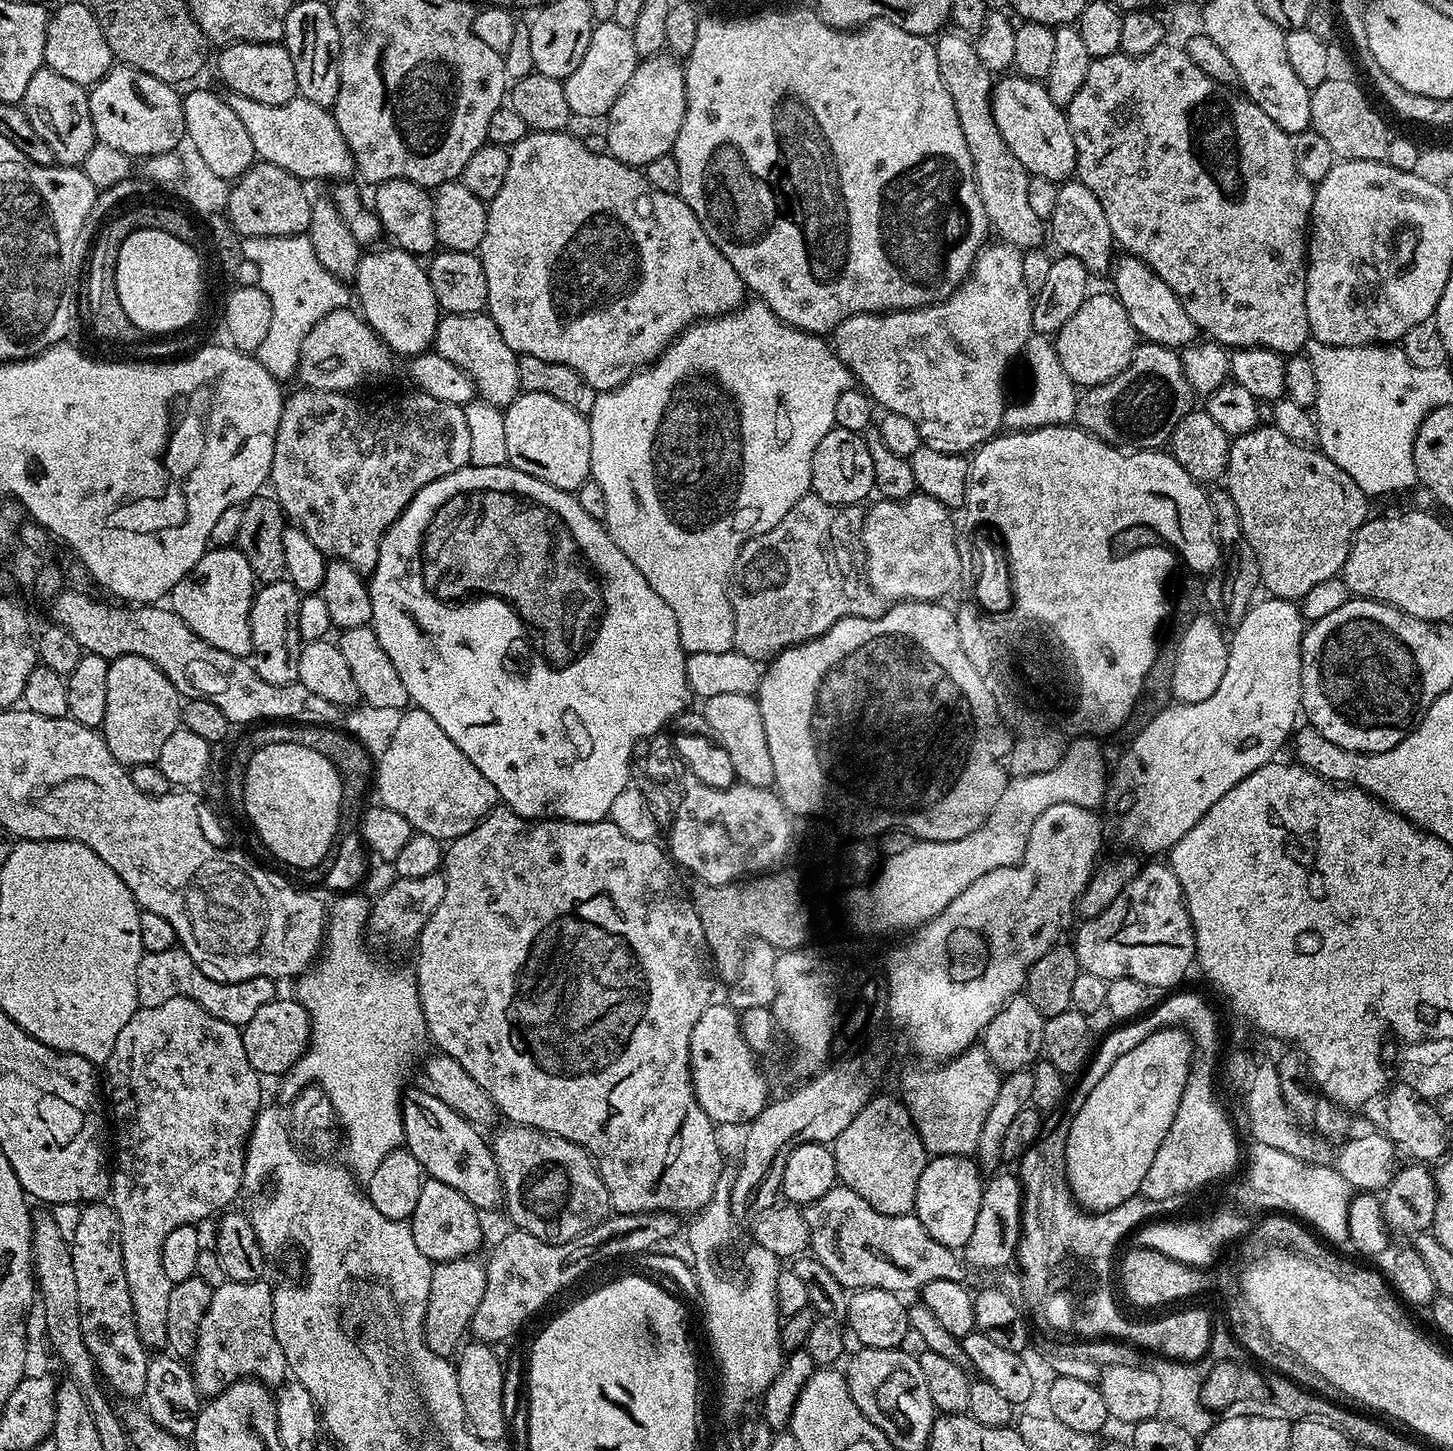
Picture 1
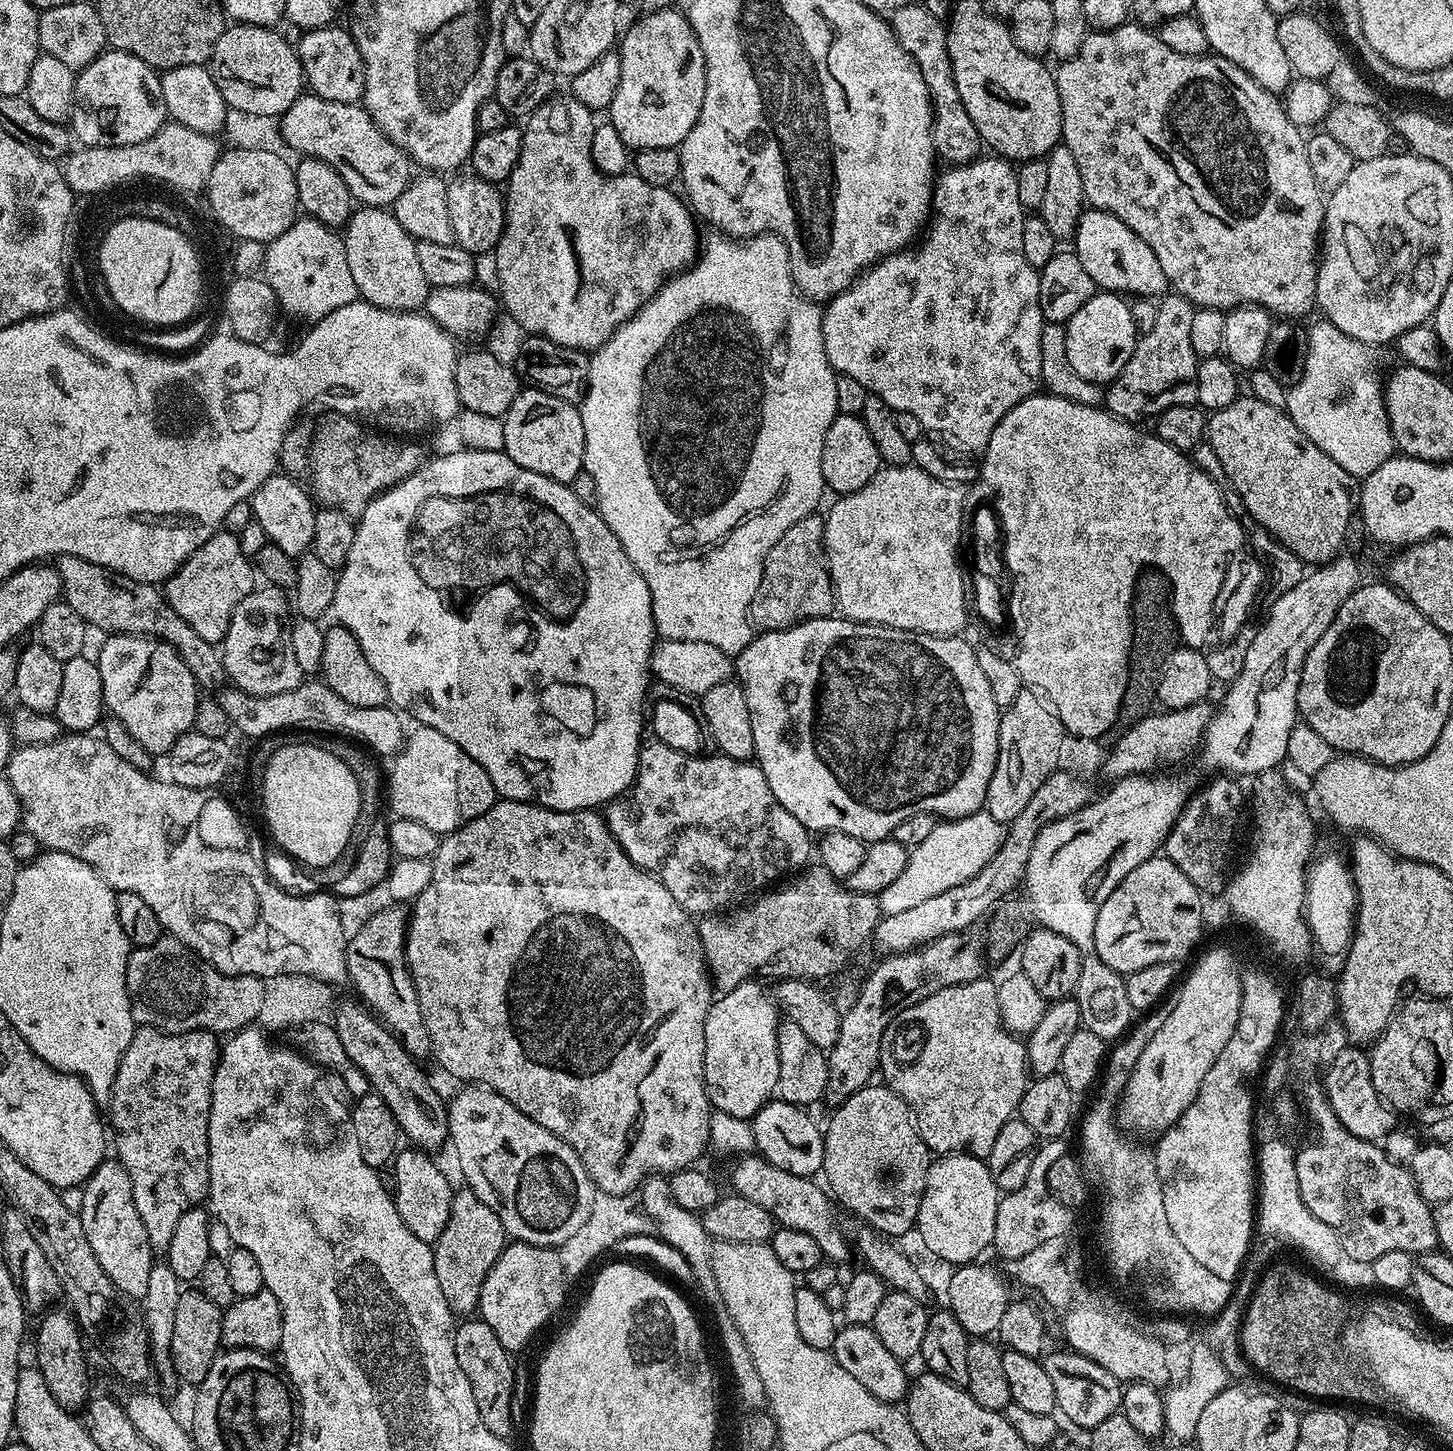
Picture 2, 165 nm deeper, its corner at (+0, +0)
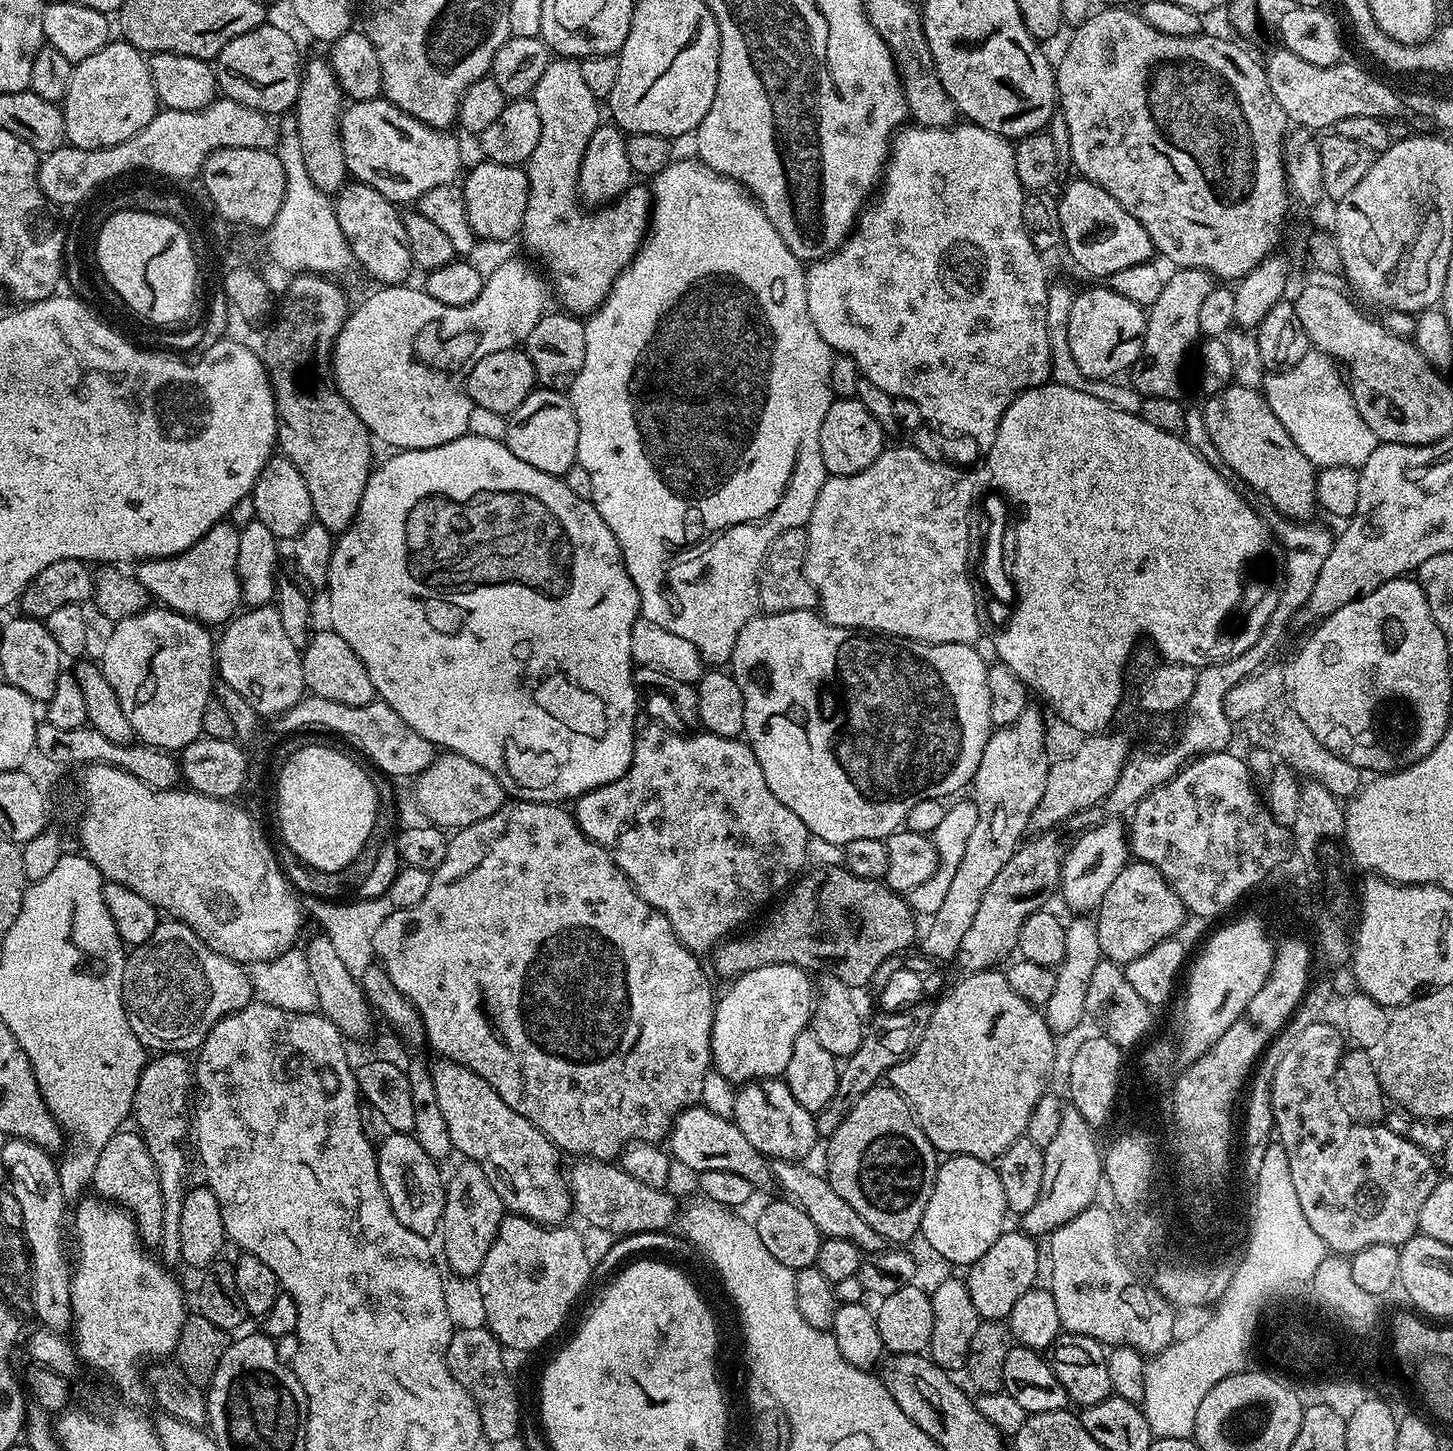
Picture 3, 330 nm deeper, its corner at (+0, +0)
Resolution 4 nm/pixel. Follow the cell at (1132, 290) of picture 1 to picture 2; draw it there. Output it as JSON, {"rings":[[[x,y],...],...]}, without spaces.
{"rings":[[[1093,207],[1085,210],[1076,223],[1075,244],[1074,253],[1081,260],[1083,269],[1092,277],[1097,289],[1117,294],[1133,292],[1136,296],[1156,296],[1155,298],[1163,297],[1169,291],[1168,279],[1166,274],[1162,274],[1162,265],[1158,263],[1154,250],[1150,250],[1150,246],[1146,246],[1146,242],[1142,242],[1142,238],[1138,238],[1130,226],[1126,226],[1126,222],[1118,222],[1114,214]]]}

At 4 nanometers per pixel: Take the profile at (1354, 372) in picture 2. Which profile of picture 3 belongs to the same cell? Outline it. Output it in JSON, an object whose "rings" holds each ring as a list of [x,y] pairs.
{"rings":[[[1309,350],[1306,358],[1298,362],[1298,366],[1285,372],[1271,373],[1265,379],[1262,391],[1268,399],[1270,410],[1274,410],[1278,422],[1286,426],[1286,434],[1294,438],[1298,450],[1302,450],[1302,454],[1306,454],[1306,458],[1310,458],[1310,462],[1316,465],[1317,469],[1352,467],[1358,470],[1366,462],[1366,458],[1374,454],[1378,443],[1374,430],[1370,430],[1370,426],[1362,422],[1362,414],[1358,414],[1358,406],[1354,406],[1352,389],[1347,379],[1342,375],[1336,361],[1325,352]]]}

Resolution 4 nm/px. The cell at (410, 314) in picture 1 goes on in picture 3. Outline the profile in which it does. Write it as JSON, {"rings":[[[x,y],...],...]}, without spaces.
{"rings":[[[359,182],[345,183],[344,187],[335,193],[334,203],[338,226],[342,226],[342,234],[354,254],[357,265],[361,269],[365,268],[374,279],[380,280],[376,282],[381,285],[403,285],[407,281],[404,279],[407,278],[408,271],[413,271],[414,265],[412,263],[412,255],[408,249],[408,239],[406,238],[401,209],[393,204],[391,200],[387,200],[382,194],[378,194],[378,190]]]}

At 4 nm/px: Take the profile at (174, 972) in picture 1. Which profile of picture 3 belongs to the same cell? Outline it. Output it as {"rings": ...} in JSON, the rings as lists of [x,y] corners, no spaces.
{"rings":[[[161,919],[160,925],[144,944],[135,945],[127,953],[122,974],[122,998],[130,1030],[145,1042],[157,1040],[157,1053],[178,1052],[192,1054],[204,1045],[210,1030],[223,1016],[237,1012],[253,1003],[252,977],[243,963],[210,950],[183,920]]]}

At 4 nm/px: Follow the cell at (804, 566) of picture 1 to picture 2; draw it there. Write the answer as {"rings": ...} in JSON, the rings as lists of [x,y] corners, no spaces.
{"rings":[[[813,514],[802,518],[802,522],[794,522],[794,526],[774,542],[774,550],[766,554],[762,582],[752,599],[750,619],[760,630],[791,628],[803,620],[831,617],[835,602],[832,579],[824,562],[824,522]]]}

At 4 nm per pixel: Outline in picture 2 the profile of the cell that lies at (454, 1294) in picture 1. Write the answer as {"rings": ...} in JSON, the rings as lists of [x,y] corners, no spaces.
{"rings":[[[460,1186],[453,1191],[452,1201],[450,1202],[450,1218],[446,1222],[446,1230],[442,1230],[442,1234],[437,1238],[433,1247],[432,1253],[434,1254],[434,1274],[438,1274],[438,1286],[442,1286],[442,1294],[446,1294],[446,1302],[452,1307],[453,1313],[460,1314],[460,1312],[468,1312],[464,1314],[472,1314],[477,1311],[477,1304],[480,1295],[482,1294],[482,1286],[486,1280],[486,1276],[490,1273],[491,1267],[497,1262],[499,1256],[502,1254],[506,1247],[506,1233],[500,1216],[494,1214],[494,1210],[490,1210],[490,1206],[486,1206],[486,1202],[482,1202],[482,1198],[478,1198],[478,1194],[474,1194],[474,1190],[467,1186]]]}

